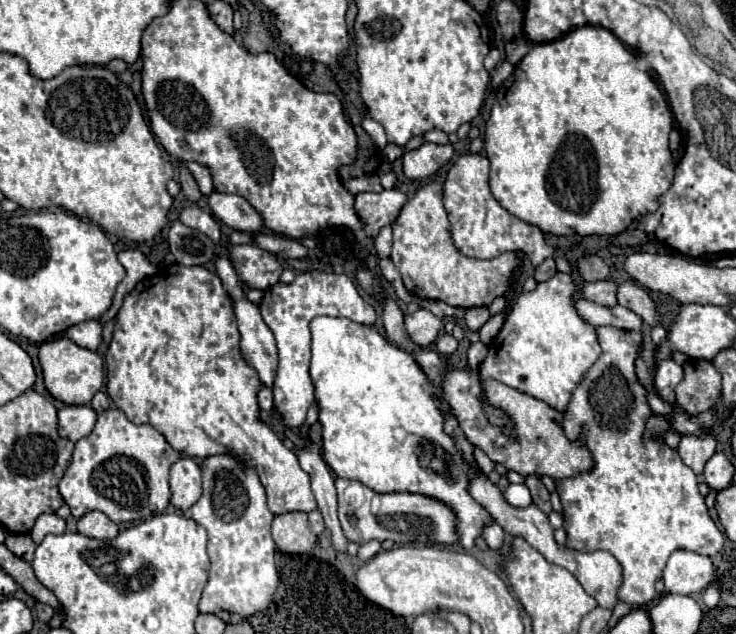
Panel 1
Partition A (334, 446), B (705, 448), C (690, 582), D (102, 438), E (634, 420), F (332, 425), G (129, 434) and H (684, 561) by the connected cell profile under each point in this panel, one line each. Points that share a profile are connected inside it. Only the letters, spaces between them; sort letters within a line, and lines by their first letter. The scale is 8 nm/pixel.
A F
B
C H
D G
E

